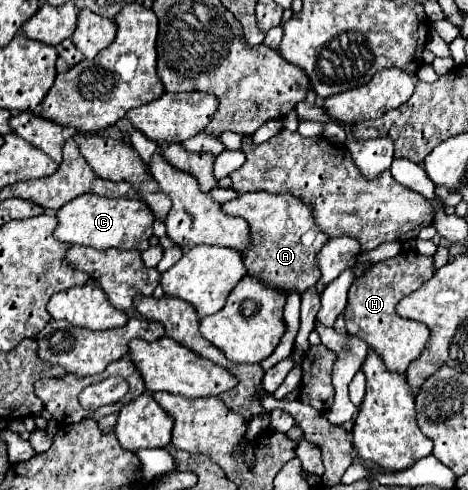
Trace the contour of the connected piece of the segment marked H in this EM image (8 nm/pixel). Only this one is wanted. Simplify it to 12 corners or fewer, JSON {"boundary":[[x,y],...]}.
{"boundary":[[402,251],[348,291],[346,331],[388,371],[406,373],[430,329],[396,305],[434,275],[432,257]]}

